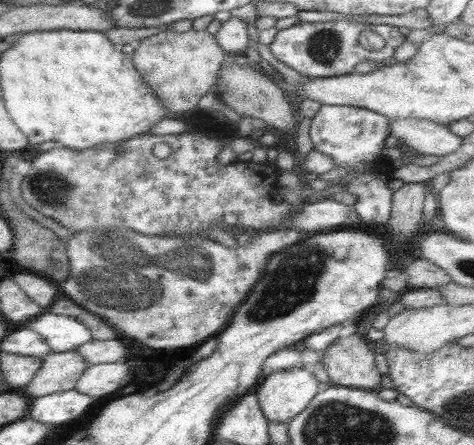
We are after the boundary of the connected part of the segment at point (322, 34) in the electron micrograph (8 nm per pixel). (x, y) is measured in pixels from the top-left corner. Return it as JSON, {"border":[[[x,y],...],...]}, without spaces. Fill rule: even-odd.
{"border":[[[346,19],[316,23],[301,23],[290,25],[284,30],[278,30],[274,39],[268,45],[272,56],[278,62],[296,70],[300,76],[307,78],[328,78],[332,75],[352,73],[354,66],[364,61],[390,60],[394,49],[402,43],[404,32],[393,26],[371,24],[366,22],[348,21]],[[362,30],[372,30],[384,39],[384,46],[378,50],[368,51],[358,43],[358,34]]]}

